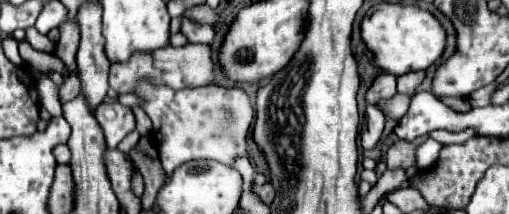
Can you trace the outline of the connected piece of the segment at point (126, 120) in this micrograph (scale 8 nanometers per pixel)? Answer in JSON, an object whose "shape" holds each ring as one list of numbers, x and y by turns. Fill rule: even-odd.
{"shape":[[103,103,95,111,99,125,103,127,105,141,109,149,115,149,119,141,135,129,135,115,129,107,121,103]]}

